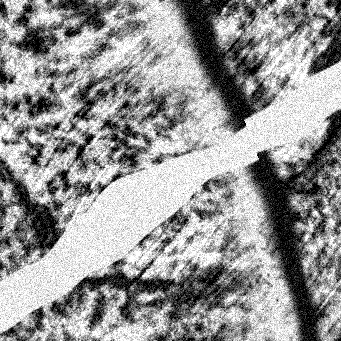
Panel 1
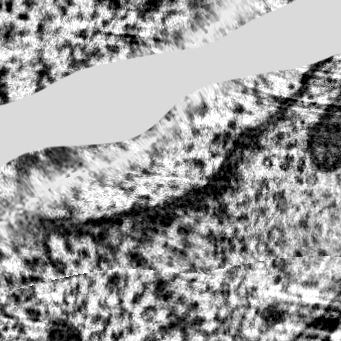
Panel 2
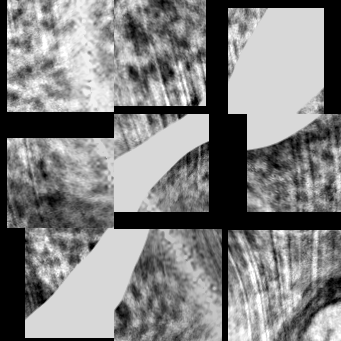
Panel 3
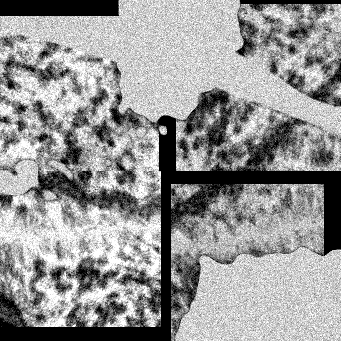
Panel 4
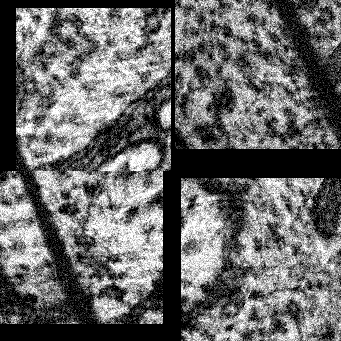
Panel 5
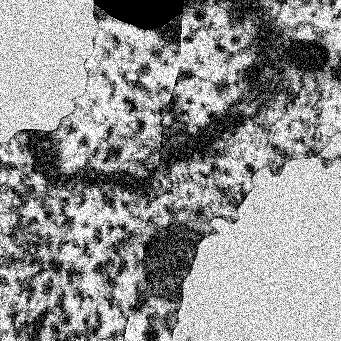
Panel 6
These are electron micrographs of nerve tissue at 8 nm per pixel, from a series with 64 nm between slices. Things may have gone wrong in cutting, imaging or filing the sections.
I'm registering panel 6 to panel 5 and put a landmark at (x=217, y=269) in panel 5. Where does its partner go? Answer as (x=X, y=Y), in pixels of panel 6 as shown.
(x=268, y=94)

